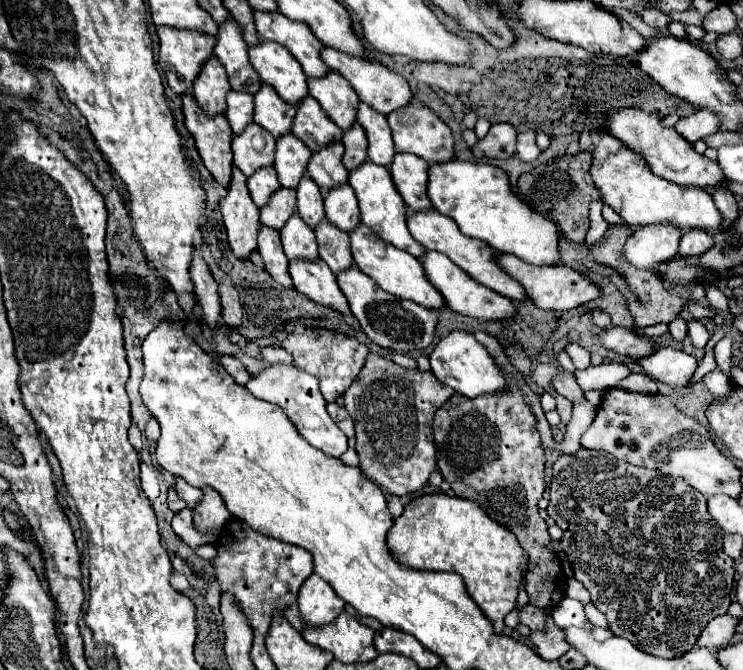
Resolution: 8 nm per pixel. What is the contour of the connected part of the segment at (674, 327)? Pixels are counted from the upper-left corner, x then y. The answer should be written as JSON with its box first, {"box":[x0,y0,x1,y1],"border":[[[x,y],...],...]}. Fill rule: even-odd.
{"box":[670,318,688,342],"border":[[[674,318],[670,322],[670,334],[674,336],[676,342],[682,342],[688,336],[688,322],[684,318]]]}

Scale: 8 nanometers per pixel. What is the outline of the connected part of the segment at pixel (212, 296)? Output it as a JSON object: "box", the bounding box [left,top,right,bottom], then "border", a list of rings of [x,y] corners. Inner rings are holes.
{"box":[190,250,220,328],"border":[[[194,250],[192,256],[192,264],[190,264],[190,276],[194,282],[194,292],[198,296],[200,308],[202,308],[202,316],[204,322],[214,328],[220,320],[220,298],[218,298],[218,284],[208,268],[208,264],[202,260],[200,250]]]}

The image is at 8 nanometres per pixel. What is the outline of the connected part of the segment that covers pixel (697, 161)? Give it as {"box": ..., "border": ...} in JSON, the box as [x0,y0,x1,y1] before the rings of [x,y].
{"box":[608,108,726,188],"border":[[[638,108],[614,110],[608,114],[608,128],[622,144],[626,144],[630,150],[640,154],[656,176],[668,182],[676,182],[680,186],[696,186],[696,188],[714,188],[714,186],[718,188],[726,182],[718,162],[712,162],[704,154],[698,154],[692,148],[692,144],[686,142],[674,128],[664,128],[656,114],[648,114]]]}

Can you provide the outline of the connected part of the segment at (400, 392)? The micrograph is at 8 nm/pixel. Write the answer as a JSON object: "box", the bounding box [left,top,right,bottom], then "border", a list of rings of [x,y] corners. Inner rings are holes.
{"box":[344,354,454,496],"border":[[[368,354],[364,368],[348,392],[344,392],[344,408],[356,426],[355,450],[362,474],[394,496],[420,490],[436,470],[436,444],[432,436],[434,412],[452,394],[454,390],[440,384],[432,372],[406,370],[388,358]]]}

